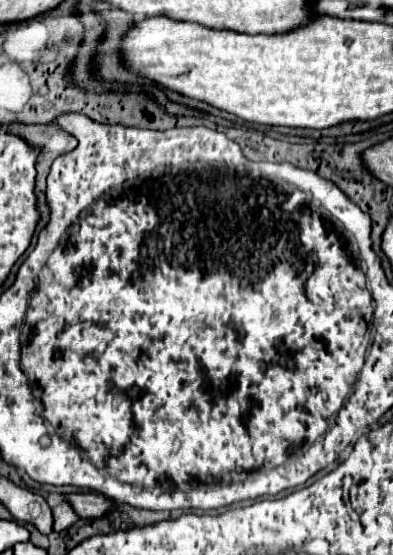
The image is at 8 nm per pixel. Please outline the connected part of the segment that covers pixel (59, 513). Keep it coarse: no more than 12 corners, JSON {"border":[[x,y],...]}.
{"border":[[68,501],[54,511],[54,531],[64,531],[78,521]]}

